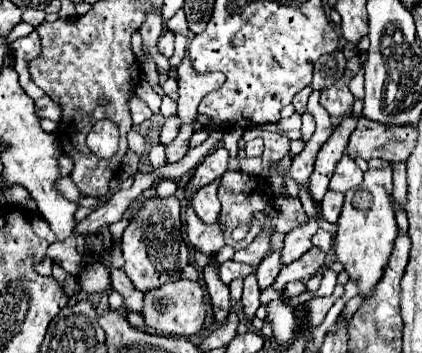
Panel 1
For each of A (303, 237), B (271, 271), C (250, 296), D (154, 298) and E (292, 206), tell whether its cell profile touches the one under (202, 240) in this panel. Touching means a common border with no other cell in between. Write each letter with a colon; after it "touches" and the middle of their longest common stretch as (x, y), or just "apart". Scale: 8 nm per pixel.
A: apart
B: apart
C: apart
D: apart
E: touches (222, 232)

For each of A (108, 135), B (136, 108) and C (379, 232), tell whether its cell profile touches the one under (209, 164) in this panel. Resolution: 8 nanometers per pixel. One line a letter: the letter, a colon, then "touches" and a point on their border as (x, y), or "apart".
A: apart
B: apart
C: apart

